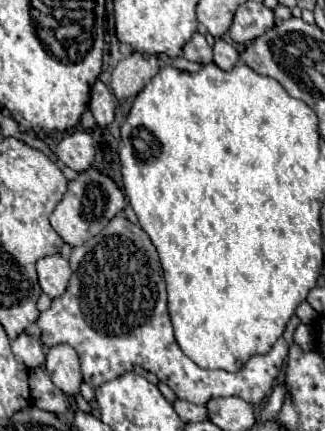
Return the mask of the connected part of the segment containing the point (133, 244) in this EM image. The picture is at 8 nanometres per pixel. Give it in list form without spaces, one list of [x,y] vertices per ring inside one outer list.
[[[115,216],[97,236],[93,236],[91,240],[87,240],[85,244],[81,244],[81,246],[77,246],[77,248],[73,248],[73,252],[71,252],[71,258],[69,258],[69,264],[71,264],[71,270],[73,270],[73,276],[71,276],[71,282],[69,282],[69,288],[65,290],[65,294],[63,296],[59,296],[59,298],[55,298],[53,300],[53,304],[51,304],[51,308],[49,310],[45,310],[45,312],[41,312],[41,316],[39,316],[39,320],[37,320],[37,324],[39,324],[39,328],[43,330],[41,332],[41,342],[43,342],[43,346],[45,348],[53,348],[53,346],[57,346],[57,344],[69,344],[71,348],[75,348],[75,352],[79,354],[79,358],[81,358],[81,372],[83,372],[83,380],[91,386],[91,388],[97,388],[97,386],[101,386],[103,382],[109,382],[109,380],[113,380],[113,378],[117,378],[119,374],[125,374],[125,372],[129,372],[131,368],[133,368],[133,364],[139,364],[139,366],[143,366],[143,368],[147,368],[149,372],[153,372],[161,382],[165,382],[175,394],[177,394],[177,398],[181,398],[181,400],[187,400],[187,402],[193,402],[193,404],[205,404],[207,400],[211,400],[211,398],[219,398],[219,396],[239,396],[239,398],[243,398],[243,400],[247,400],[247,402],[251,402],[251,404],[257,404],[257,402],[261,402],[263,398],[265,398],[265,394],[271,390],[271,386],[273,386],[273,380],[277,378],[277,374],[279,374],[279,370],[281,370],[281,366],[283,366],[283,358],[287,356],[287,352],[289,350],[283,350],[281,346],[275,346],[275,348],[279,348],[279,354],[261,354],[261,356],[253,356],[239,372],[225,372],[225,370],[203,370],[203,368],[199,368],[191,358],[187,358],[185,354],[183,354],[183,350],[177,346],[177,342],[175,342],[175,338],[173,338],[173,328],[171,328],[171,320],[169,320],[169,314],[167,314],[167,292],[165,292],[165,280],[163,280],[163,270],[161,270],[161,264],[159,264],[159,256],[157,256],[157,250],[155,250],[155,246],[151,244],[151,240],[149,240],[149,236],[139,228],[139,226],[135,226],[135,224],[131,224],[127,218],[123,218],[123,216]]]

